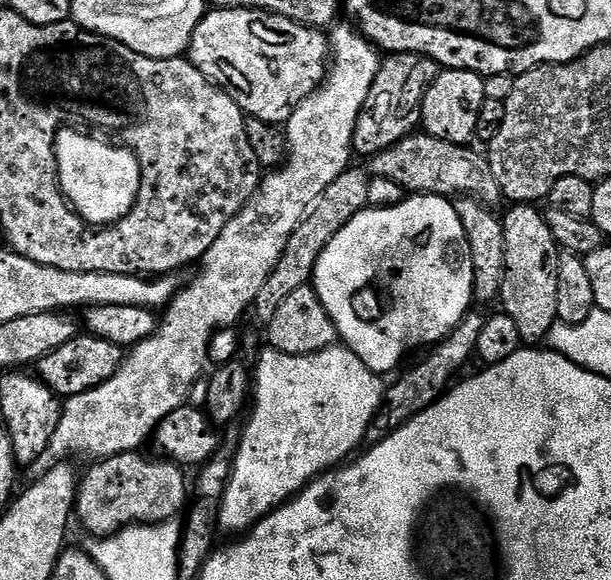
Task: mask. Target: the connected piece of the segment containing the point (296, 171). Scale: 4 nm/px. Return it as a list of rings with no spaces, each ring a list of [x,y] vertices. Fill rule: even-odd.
[[[353,26],[337,27],[328,35],[332,58],[322,86],[302,101],[284,124],[289,147],[284,165],[271,170],[258,186],[258,192],[246,202],[244,209],[236,213],[232,221],[228,221],[220,237],[216,237],[212,249],[208,249],[200,261],[202,275],[196,276],[187,287],[185,284],[179,290],[165,308],[166,316],[161,316],[152,337],[132,348],[123,358],[122,367],[111,379],[88,393],[69,396],[63,402],[60,425],[56,425],[56,434],[52,437],[50,448],[32,464],[35,476],[51,471],[56,461],[69,460],[69,455],[83,455],[89,461],[101,461],[114,455],[123,455],[126,451],[138,451],[141,443],[153,436],[160,421],[164,421],[168,413],[187,406],[192,387],[204,375],[205,367],[208,367],[210,343],[214,335],[220,329],[233,328],[233,323],[246,310],[249,312],[253,308],[260,289],[264,289],[272,269],[276,269],[276,261],[280,261],[284,253],[284,245],[288,245],[288,237],[292,237],[294,230],[306,220],[306,214],[322,196],[324,189],[328,189],[328,185],[332,185],[332,181],[336,181],[336,177],[343,175],[351,166],[356,121],[372,93],[372,85],[380,66],[380,51]]]

